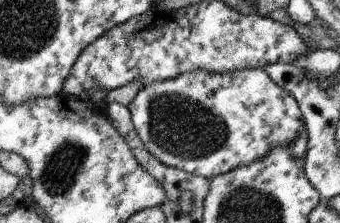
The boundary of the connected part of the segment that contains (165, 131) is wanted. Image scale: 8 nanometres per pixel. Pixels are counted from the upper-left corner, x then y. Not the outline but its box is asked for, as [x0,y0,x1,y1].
[127,68,307,180]

